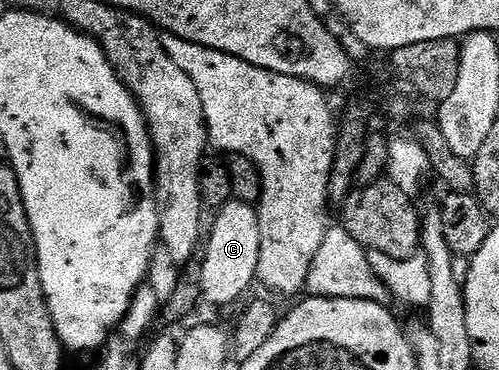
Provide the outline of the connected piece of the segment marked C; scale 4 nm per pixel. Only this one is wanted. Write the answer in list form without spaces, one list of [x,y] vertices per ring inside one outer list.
[[[233,200],[215,211],[206,245],[202,250],[201,292],[203,301],[212,306],[228,306],[236,302],[257,281],[258,252],[260,251],[260,215],[255,205]]]

